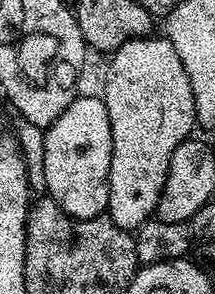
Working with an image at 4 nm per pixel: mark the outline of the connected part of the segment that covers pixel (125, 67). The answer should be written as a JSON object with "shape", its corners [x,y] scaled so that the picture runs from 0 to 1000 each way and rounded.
{"shape":[[[679,122],[633,129],[521,173],[507,255],[488,265],[479,344],[498,395],[516,408],[516,585],[507,588],[507,707],[498,738],[553,776],[633,786],[716,738],[730,684],[777,612],[795,531],[833,490],[884,466],[916,429],[916,357],[888,313],[888,272],[833,204],[833,177],[795,153],[781,126]]]}

